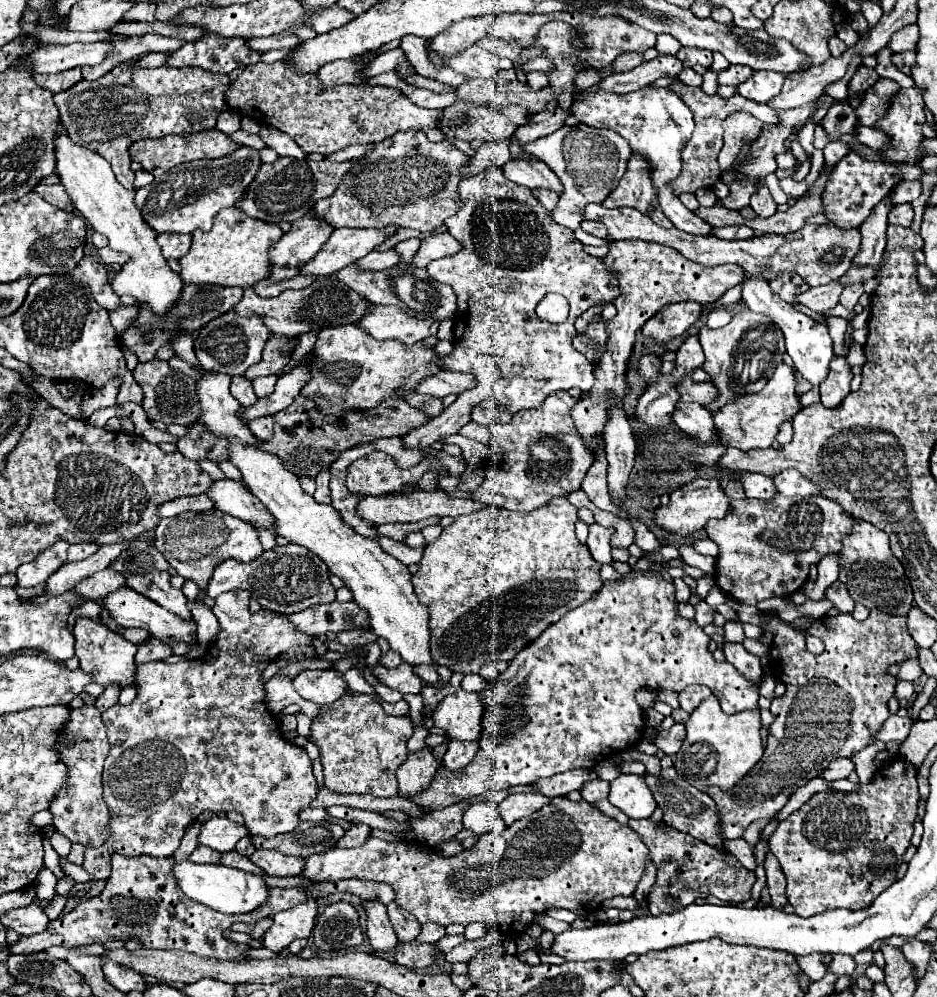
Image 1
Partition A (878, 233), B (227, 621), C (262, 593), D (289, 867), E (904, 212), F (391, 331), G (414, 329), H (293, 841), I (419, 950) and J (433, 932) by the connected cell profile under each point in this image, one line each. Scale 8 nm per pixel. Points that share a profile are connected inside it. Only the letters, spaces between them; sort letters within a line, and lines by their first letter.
A
B
C
D
E
F G
H
I
J

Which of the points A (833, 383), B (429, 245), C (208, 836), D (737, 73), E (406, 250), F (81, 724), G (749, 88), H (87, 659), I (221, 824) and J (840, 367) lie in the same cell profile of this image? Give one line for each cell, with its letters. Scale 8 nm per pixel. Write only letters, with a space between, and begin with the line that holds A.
A J
B
C I
D
E
F
G
H

